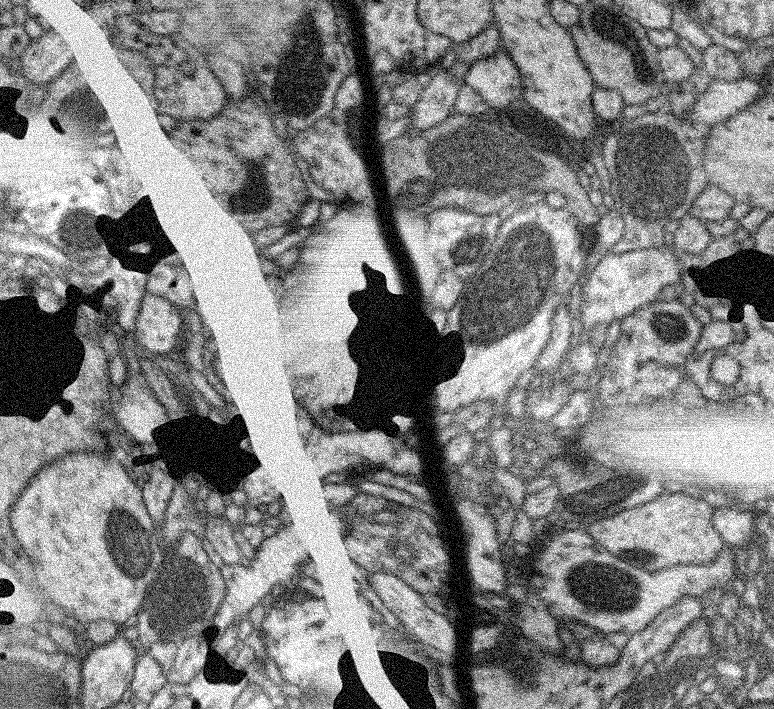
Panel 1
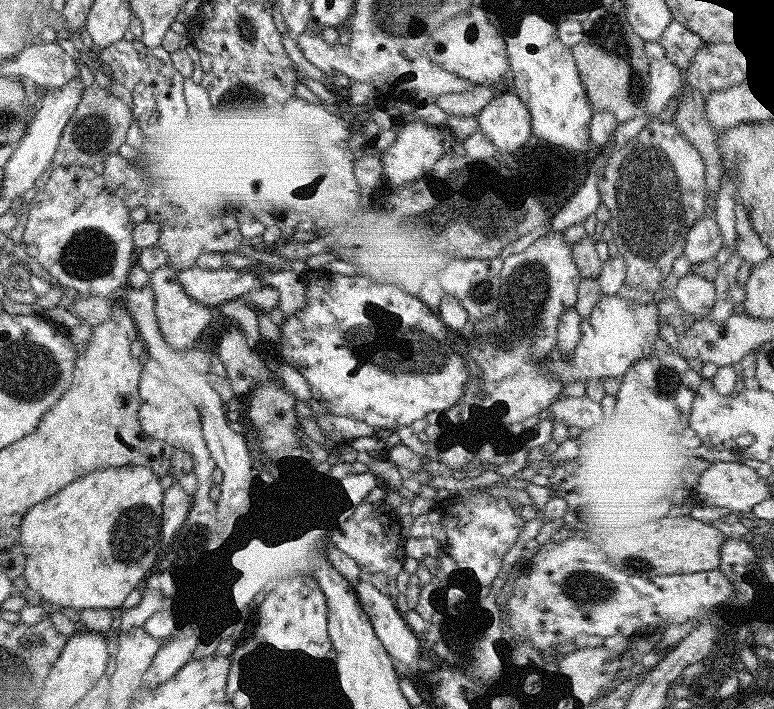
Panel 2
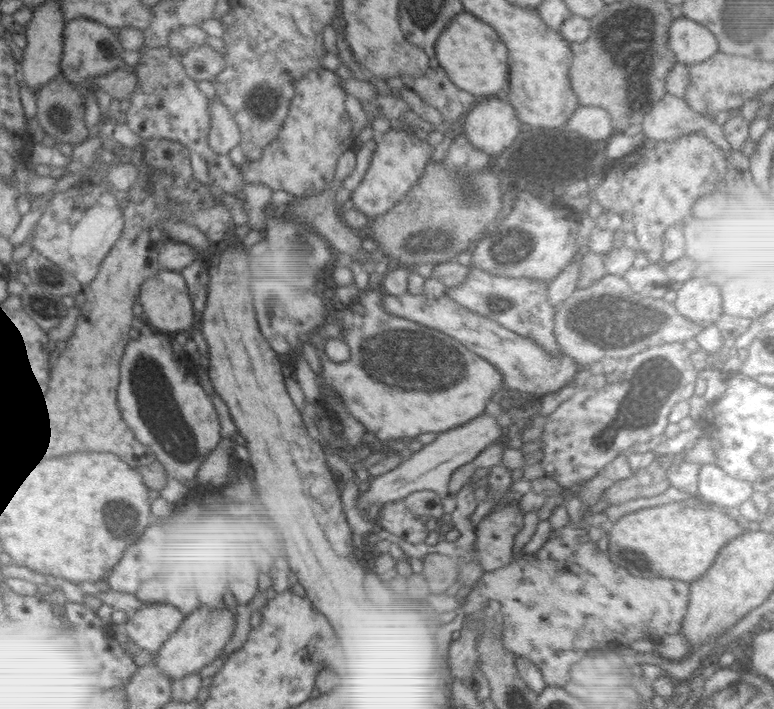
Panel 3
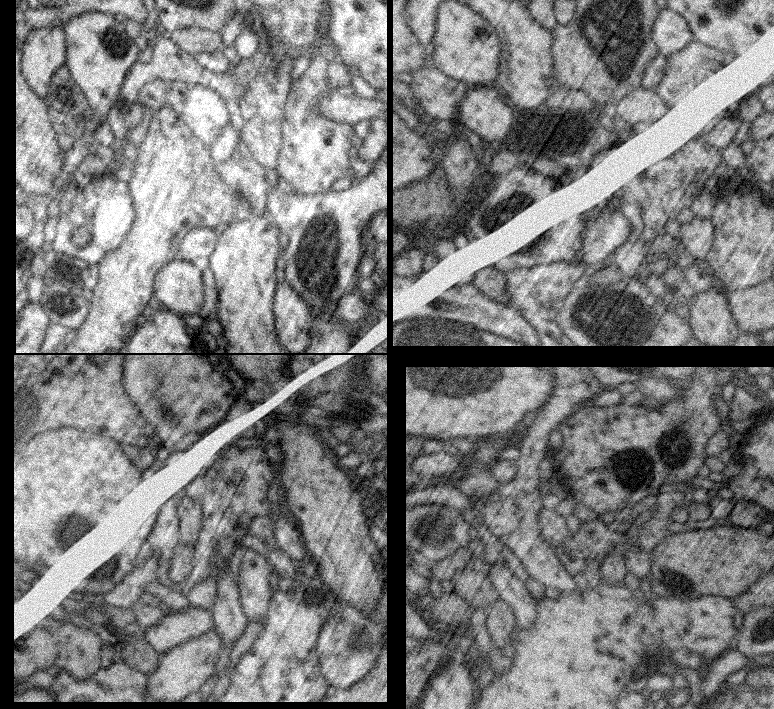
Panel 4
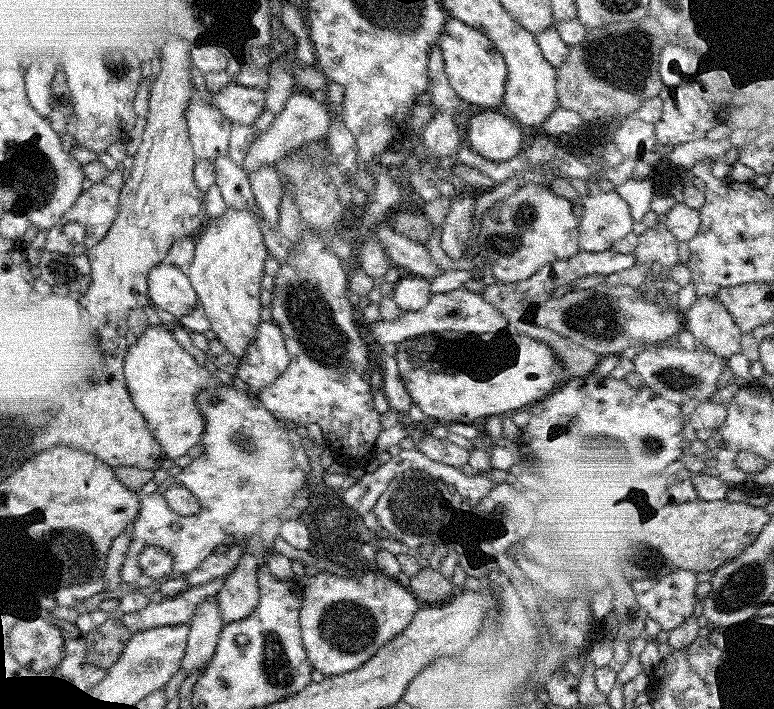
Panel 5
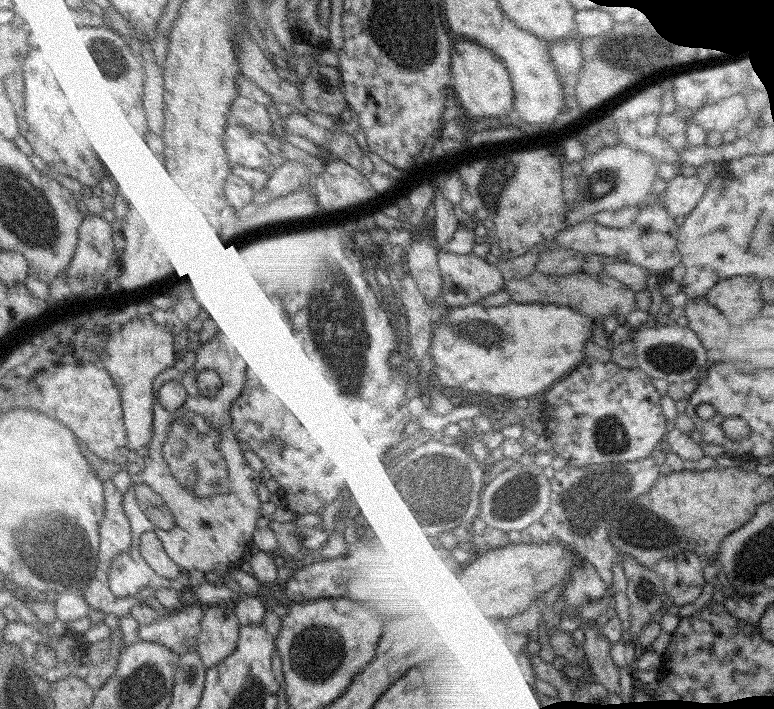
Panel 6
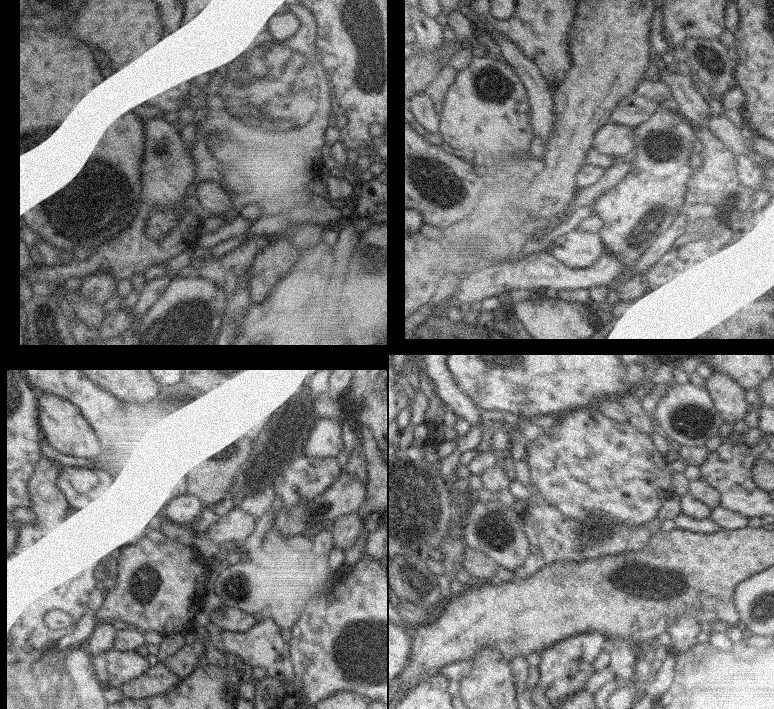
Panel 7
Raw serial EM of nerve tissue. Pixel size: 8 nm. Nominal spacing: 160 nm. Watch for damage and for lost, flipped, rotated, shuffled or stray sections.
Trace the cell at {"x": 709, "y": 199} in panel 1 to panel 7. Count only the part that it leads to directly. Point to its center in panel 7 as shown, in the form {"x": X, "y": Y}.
{"x": 286, "y": 606}

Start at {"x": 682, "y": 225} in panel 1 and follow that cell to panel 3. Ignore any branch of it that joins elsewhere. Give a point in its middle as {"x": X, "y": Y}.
{"x": 698, "y": 299}

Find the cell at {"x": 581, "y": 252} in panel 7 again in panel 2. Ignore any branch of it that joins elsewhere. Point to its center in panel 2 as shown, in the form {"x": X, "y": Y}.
{"x": 181, "y": 320}

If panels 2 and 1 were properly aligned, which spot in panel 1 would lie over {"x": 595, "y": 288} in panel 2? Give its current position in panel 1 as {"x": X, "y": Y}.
{"x": 596, "y": 243}

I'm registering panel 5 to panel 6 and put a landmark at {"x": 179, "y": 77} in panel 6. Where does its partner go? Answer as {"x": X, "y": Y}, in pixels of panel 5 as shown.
{"x": 170, "y": 71}

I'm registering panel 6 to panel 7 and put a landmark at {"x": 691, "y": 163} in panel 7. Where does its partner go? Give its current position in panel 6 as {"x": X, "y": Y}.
{"x": 325, "y": 188}

